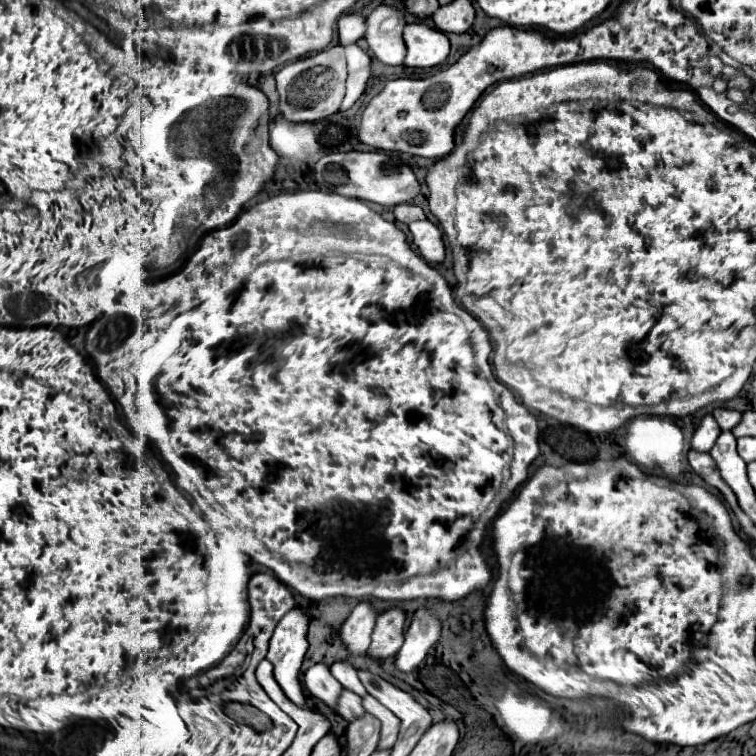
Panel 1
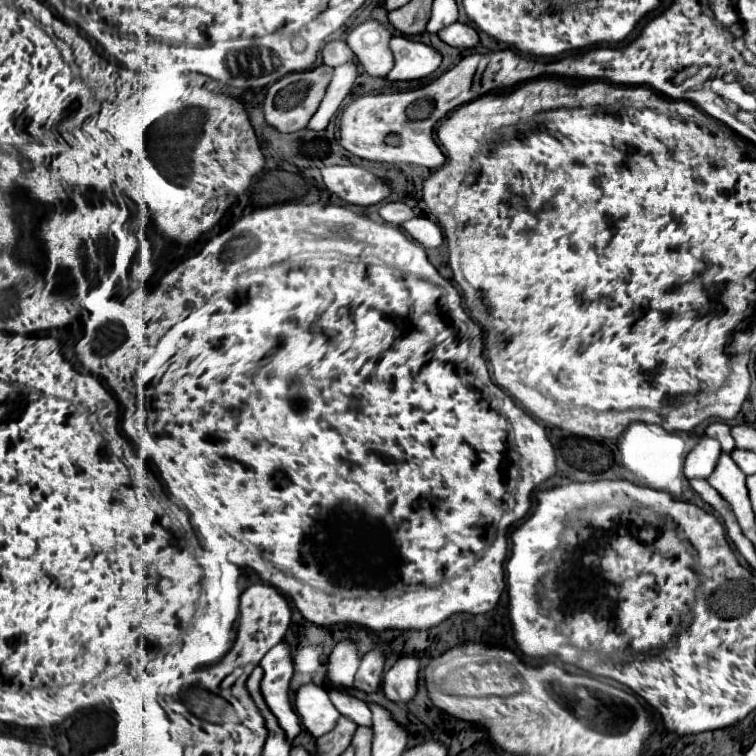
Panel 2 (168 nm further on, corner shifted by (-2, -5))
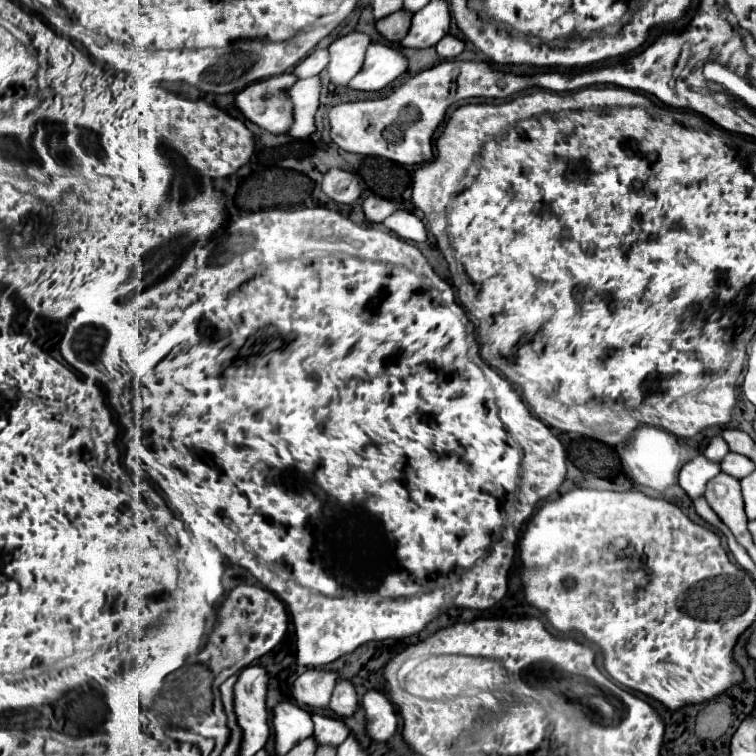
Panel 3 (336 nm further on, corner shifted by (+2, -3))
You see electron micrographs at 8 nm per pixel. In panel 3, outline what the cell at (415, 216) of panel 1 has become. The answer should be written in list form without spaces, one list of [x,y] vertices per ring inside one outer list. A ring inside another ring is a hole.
[[[371,194],[363,200],[363,212],[365,212],[365,218],[369,222],[383,222],[395,210],[397,210],[397,206],[391,200],[385,200],[385,198],[375,196],[375,194]]]

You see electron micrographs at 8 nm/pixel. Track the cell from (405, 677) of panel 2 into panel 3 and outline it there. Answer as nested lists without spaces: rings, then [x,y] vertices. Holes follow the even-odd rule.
[[[369,690],[363,696],[361,704],[365,710],[367,736],[373,742],[387,742],[397,730],[397,712],[391,700],[379,690]],[[371,720],[373,720],[373,732],[371,732]]]

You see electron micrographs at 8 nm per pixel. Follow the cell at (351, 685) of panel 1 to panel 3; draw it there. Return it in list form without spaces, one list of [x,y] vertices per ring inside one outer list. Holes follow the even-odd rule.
[[[319,714],[319,716],[313,716],[311,736],[317,746],[339,746],[349,736],[349,730],[343,720]]]

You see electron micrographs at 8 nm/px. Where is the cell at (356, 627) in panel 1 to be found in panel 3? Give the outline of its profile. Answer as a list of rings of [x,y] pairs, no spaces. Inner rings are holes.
[[[307,670],[293,682],[291,696],[299,706],[325,710],[329,706],[335,684],[337,684],[335,672]]]

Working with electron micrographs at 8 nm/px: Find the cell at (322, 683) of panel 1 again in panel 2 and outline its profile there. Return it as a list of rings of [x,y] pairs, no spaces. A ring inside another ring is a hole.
[[[303,684],[295,694],[295,708],[301,716],[303,728],[313,736],[323,736],[331,732],[341,714],[333,708],[327,688],[319,684]]]

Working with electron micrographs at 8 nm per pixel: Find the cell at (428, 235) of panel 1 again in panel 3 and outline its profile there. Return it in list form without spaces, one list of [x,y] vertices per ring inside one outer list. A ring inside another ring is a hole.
[[[395,210],[389,218],[385,218],[383,226],[389,228],[391,232],[395,232],[403,240],[423,242],[427,238],[427,230],[425,230],[423,222],[415,214],[409,214],[407,210]]]

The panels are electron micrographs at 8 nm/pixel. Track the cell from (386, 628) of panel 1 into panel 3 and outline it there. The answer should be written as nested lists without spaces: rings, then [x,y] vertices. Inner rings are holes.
[[[341,680],[335,690],[333,690],[333,698],[329,704],[329,710],[337,716],[337,718],[349,718],[355,714],[355,710],[359,708],[359,700],[355,694],[355,688],[349,680]]]

